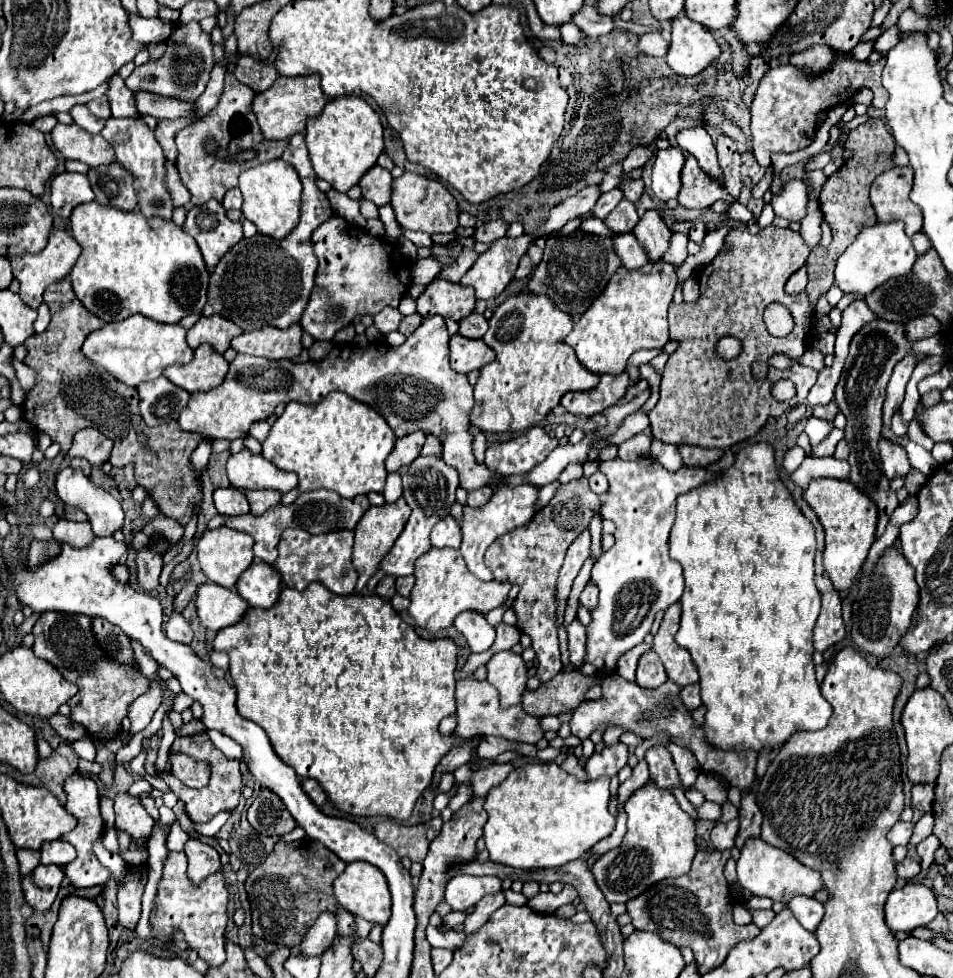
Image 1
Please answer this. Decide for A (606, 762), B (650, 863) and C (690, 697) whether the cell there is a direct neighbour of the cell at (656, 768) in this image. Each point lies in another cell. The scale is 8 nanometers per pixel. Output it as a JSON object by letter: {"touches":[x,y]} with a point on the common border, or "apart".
{"A":"apart","B":{"touches":[660,786]},"C":"apart"}

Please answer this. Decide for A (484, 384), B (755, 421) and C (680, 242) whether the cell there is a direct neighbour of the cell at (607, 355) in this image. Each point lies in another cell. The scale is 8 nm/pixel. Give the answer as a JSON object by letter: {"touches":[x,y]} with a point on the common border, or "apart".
{"A":{"touches":[576,356]},"B":{"touches":[668,321]},"C":{"touches":[669,262]}}

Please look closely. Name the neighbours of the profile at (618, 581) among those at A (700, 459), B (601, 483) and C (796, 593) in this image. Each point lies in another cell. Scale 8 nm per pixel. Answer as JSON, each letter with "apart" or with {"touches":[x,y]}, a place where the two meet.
{"A":{"touches":[694,466]},"B":{"touches":[607,480]},"C":{"touches":[671,529]}}

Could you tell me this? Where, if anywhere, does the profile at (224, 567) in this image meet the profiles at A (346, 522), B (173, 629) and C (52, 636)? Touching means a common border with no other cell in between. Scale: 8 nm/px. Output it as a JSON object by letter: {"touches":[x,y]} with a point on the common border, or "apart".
{"A":{"touches":[241,531]},"B":"apart","C":"apart"}

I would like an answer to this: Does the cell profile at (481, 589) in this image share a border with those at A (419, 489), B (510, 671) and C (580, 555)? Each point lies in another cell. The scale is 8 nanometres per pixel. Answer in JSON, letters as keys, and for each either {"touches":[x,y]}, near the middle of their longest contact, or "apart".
{"A":{"touches":[419,557]},"B":"apart","C":"apart"}

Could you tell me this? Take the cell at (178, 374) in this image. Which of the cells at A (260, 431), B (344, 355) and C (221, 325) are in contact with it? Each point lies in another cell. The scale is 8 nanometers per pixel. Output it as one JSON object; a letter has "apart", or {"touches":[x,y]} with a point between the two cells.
{"A":"apart","B":{"touches":[217,385]},"C":{"touches":[211,346]}}

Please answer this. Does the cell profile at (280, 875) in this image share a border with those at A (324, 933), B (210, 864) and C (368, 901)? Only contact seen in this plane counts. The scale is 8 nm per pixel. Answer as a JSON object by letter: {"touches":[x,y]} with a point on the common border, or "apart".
{"A":{"touches":[315,921]},"B":"apart","C":{"touches":[335,895]}}

